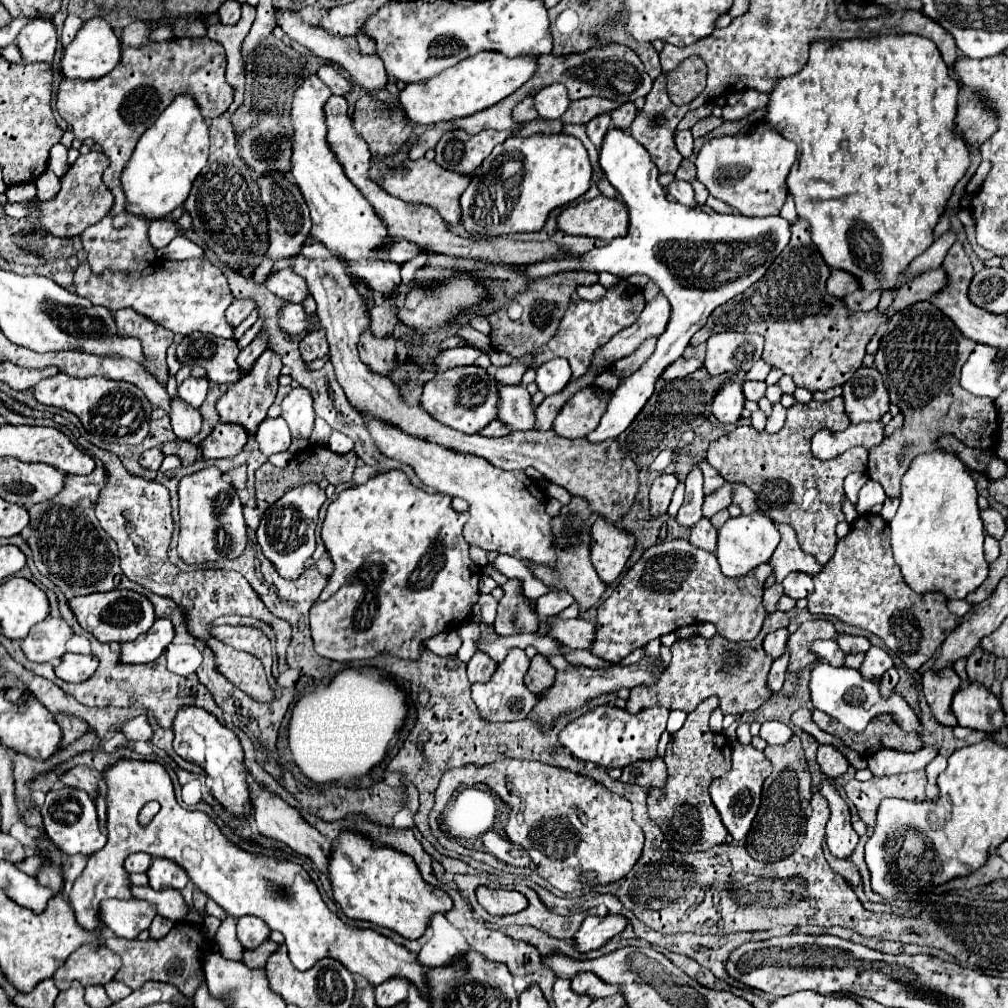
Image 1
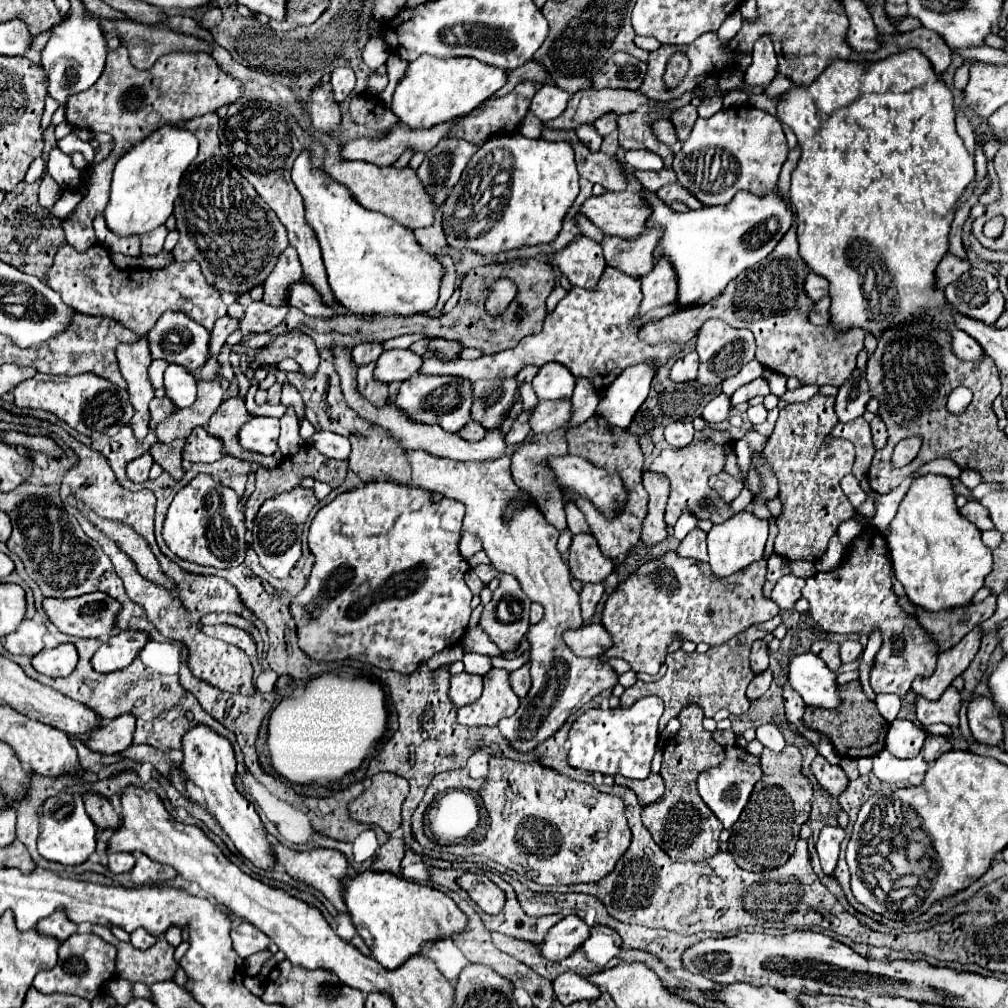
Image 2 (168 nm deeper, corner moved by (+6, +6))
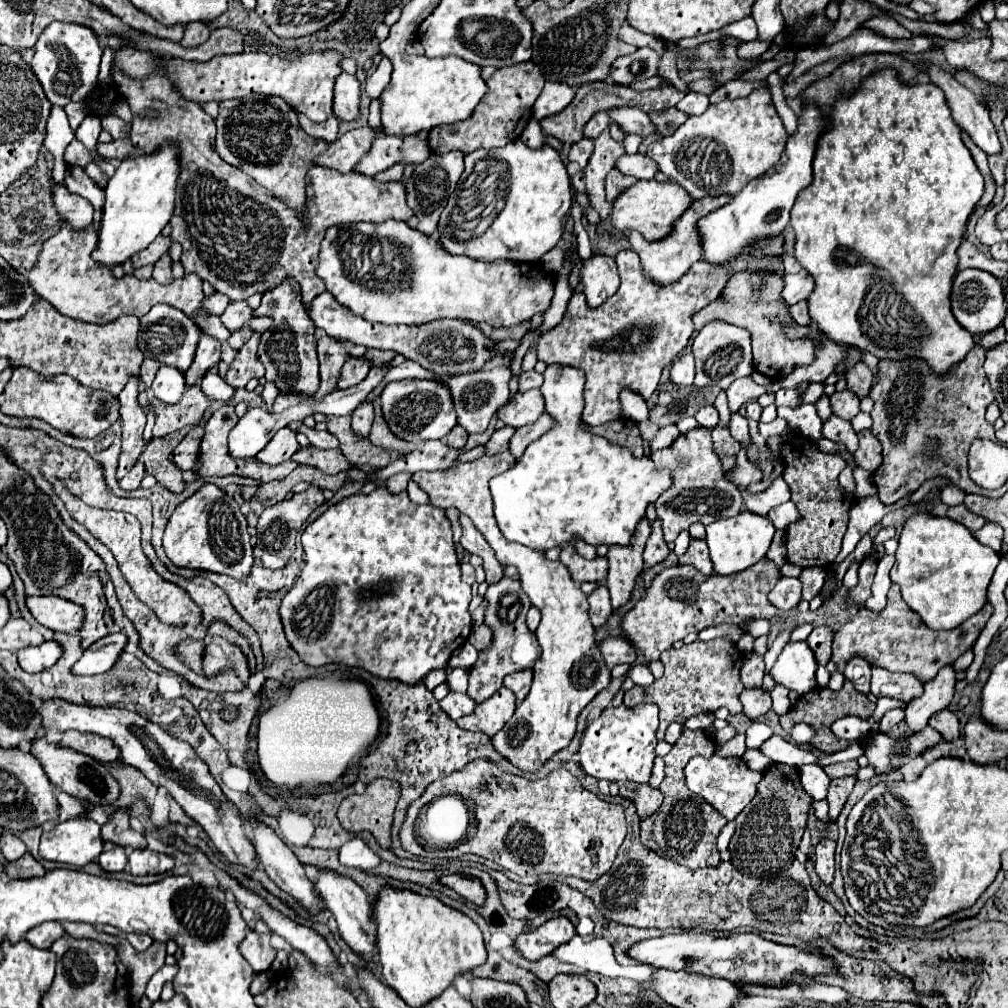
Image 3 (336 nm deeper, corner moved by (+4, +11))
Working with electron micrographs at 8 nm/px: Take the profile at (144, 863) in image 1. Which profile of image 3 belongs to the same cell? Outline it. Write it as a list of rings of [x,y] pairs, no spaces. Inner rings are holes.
[[[116,846],[110,852],[102,852],[98,856],[98,864],[104,872],[122,872],[126,868],[126,862],[128,862],[128,858],[126,858],[122,846]]]

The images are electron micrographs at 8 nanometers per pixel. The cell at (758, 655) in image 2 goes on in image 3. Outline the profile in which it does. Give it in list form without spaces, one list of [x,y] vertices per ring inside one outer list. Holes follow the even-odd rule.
[[[748,654],[744,658],[744,666],[740,672],[740,680],[744,684],[744,688],[760,688],[762,686],[762,678],[764,678],[764,660],[758,654]]]

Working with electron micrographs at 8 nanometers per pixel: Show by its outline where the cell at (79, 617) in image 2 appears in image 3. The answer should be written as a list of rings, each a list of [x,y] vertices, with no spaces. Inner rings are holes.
[[[30,596],[26,598],[26,608],[36,618],[38,624],[54,632],[78,634],[82,624],[82,608],[66,602],[58,596]]]

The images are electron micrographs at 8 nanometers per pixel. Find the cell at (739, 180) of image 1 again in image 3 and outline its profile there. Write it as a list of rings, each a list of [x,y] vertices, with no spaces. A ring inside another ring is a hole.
[[[766,88],[754,90],[746,98],[736,100],[724,100],[718,104],[712,104],[706,108],[700,116],[690,116],[672,136],[658,138],[648,144],[646,156],[652,158],[660,172],[664,172],[670,180],[678,182],[694,200],[706,198],[706,196],[718,196],[718,194],[738,194],[750,180],[762,176],[774,162],[778,162],[784,146],[786,146],[786,130],[776,114],[776,108],[772,104],[770,92]]]

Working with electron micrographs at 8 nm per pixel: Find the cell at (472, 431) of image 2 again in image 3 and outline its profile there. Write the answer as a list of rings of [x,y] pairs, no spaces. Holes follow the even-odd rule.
[[[454,426],[450,432],[448,432],[448,436],[446,436],[446,444],[450,446],[450,448],[462,448],[464,444],[466,444],[466,440],[468,440],[468,434],[466,434],[466,430],[462,430],[462,426]]]

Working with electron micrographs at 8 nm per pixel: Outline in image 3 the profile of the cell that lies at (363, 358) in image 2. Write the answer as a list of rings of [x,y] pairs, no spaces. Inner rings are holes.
[[[348,358],[346,364],[342,366],[342,374],[340,374],[340,382],[338,382],[338,390],[346,390],[350,386],[360,384],[366,376],[368,376],[368,362],[362,358]]]

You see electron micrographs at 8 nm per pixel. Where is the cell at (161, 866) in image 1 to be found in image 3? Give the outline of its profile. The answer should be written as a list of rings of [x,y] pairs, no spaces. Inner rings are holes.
[[[134,850],[128,856],[128,868],[132,876],[146,876],[146,874],[162,874],[172,870],[174,860],[166,854],[158,854],[152,850]]]

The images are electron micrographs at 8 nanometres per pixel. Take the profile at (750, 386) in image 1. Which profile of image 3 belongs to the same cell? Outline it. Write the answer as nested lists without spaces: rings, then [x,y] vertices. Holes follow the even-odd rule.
[[[738,378],[738,382],[734,382],[728,390],[726,390],[726,396],[728,396],[728,406],[732,412],[738,412],[742,404],[750,402],[750,400],[756,400],[760,398],[762,394],[770,394],[770,392],[778,392],[782,386],[780,382],[772,382],[768,386],[760,386],[756,384],[752,378]]]

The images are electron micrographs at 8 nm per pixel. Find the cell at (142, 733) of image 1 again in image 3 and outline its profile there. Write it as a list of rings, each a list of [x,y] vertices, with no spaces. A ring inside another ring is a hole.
[[[66,730],[62,734],[62,740],[58,742],[58,746],[72,748],[80,754],[86,754],[86,756],[102,762],[102,764],[114,762],[118,758],[118,748],[108,738],[102,738],[98,734],[84,734],[78,730]]]

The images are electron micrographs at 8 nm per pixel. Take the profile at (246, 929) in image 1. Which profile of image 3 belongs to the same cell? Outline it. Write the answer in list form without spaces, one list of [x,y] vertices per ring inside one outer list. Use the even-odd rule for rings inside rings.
[[[250,930],[242,940],[240,952],[256,974],[266,972],[276,958],[276,950],[270,946],[270,934],[260,934],[254,930]]]

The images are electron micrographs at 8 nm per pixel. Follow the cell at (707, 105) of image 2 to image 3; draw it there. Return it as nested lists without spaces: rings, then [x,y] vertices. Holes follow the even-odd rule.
[[[688,92],[678,104],[678,110],[682,110],[684,114],[702,114],[708,108],[708,96],[706,94],[696,94],[696,92]]]

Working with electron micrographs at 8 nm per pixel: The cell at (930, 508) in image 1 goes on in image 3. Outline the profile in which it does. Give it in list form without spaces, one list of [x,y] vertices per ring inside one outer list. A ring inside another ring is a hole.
[[[914,514],[900,534],[896,564],[890,570],[890,580],[900,586],[904,602],[922,618],[930,630],[952,630],[982,610],[982,606],[988,602],[986,592],[998,562],[998,554],[992,548],[980,544],[970,534],[970,530],[962,528],[960,524],[950,522],[948,518],[934,518],[930,514]]]

